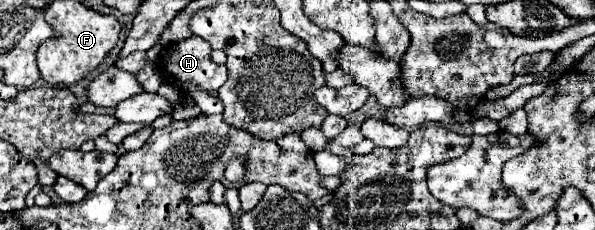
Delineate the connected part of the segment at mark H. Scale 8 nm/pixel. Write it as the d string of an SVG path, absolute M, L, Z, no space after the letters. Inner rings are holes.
M192 36L188 40L182 40L178 44L172 44L172 48L166 48L158 58L158 72L164 80L164 84L172 84L178 88L182 96L188 96L188 84L196 84L204 92L216 92L227 80L227 68L225 64L214 64L210 60L210 46L200 36Z

